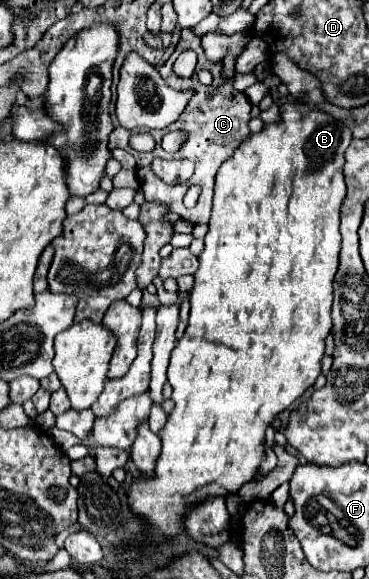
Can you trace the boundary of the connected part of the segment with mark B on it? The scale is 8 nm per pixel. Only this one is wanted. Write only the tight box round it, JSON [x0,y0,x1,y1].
[129,103,353,541]

